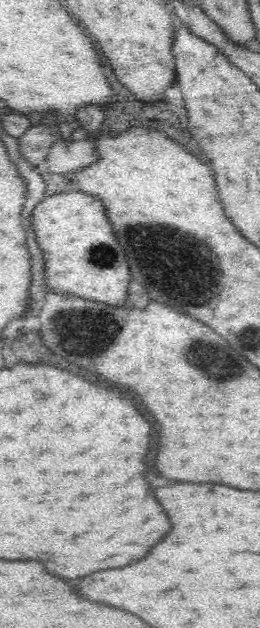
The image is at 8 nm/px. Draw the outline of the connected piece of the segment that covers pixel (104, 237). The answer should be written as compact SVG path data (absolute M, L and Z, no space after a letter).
M68 189L54 196L45 196L32 214L32 224L40 244L44 246L44 260L46 260L46 286L54 292L70 292L82 299L103 302L107 305L124 307L128 298L128 282L130 282L130 268L126 262L126 254L120 242L114 236L114 228L106 216L106 208L102 200L82 191Z

